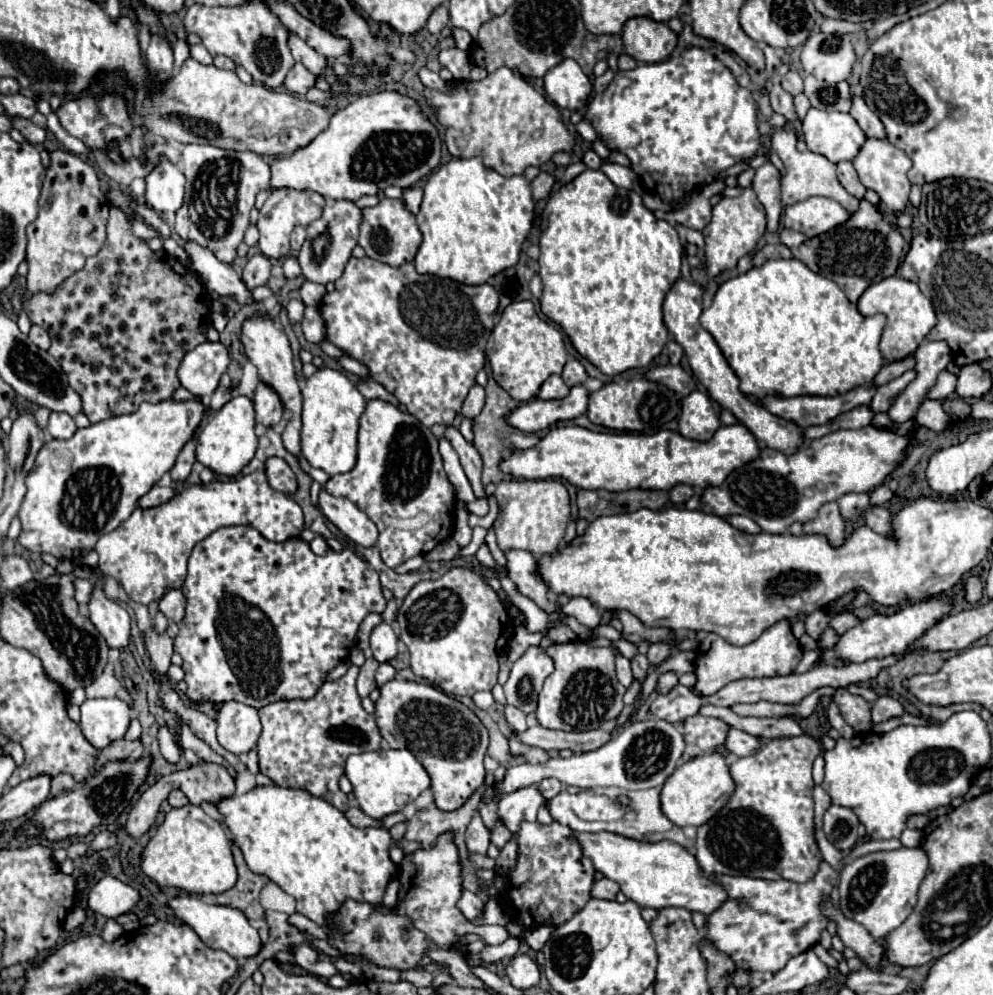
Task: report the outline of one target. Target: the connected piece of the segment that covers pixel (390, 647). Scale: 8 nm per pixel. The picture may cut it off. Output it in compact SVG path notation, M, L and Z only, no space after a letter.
M382 621L378 627L374 627L370 635L370 649L374 659L380 663L386 663L398 653L398 637L388 623Z

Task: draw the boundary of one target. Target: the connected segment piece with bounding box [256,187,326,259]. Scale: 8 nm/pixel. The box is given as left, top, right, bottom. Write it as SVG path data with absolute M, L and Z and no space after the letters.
M282 187L282 189L276 189L272 191L272 195L266 199L266 203L262 205L260 209L260 217L258 217L258 231L260 231L260 249L266 257L270 259L282 259L290 253L290 243L288 243L288 237L290 233L294 231L296 225L302 225L302 227L308 227L312 221L316 221L320 215L322 215L322 209L326 205L326 199L316 193L316 191L298 191L298 189L288 189L288 187Z

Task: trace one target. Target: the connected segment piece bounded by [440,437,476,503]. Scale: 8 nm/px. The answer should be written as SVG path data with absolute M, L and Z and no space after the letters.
M440 437L440 455L444 459L444 471L446 471L448 479L450 479L450 483L454 485L456 493L460 493L460 499L466 501L466 503L476 501L476 497L472 493L472 487L470 487L470 483L466 479L466 473L464 473L460 461L458 461L458 455L456 455L456 451L452 449L452 445L450 445L450 441L446 437Z

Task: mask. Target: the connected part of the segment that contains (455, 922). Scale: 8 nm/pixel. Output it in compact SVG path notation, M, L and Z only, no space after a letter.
M452 831L442 833L432 847L416 849L414 853L404 855L398 867L398 883L400 883L400 891L398 891L396 913L410 917L414 929L420 929L438 949L456 947L458 939L468 933L480 935L488 945L500 945L502 941L506 941L506 937L510 937L506 927L474 925L456 907L458 899L462 897L462 867Z

